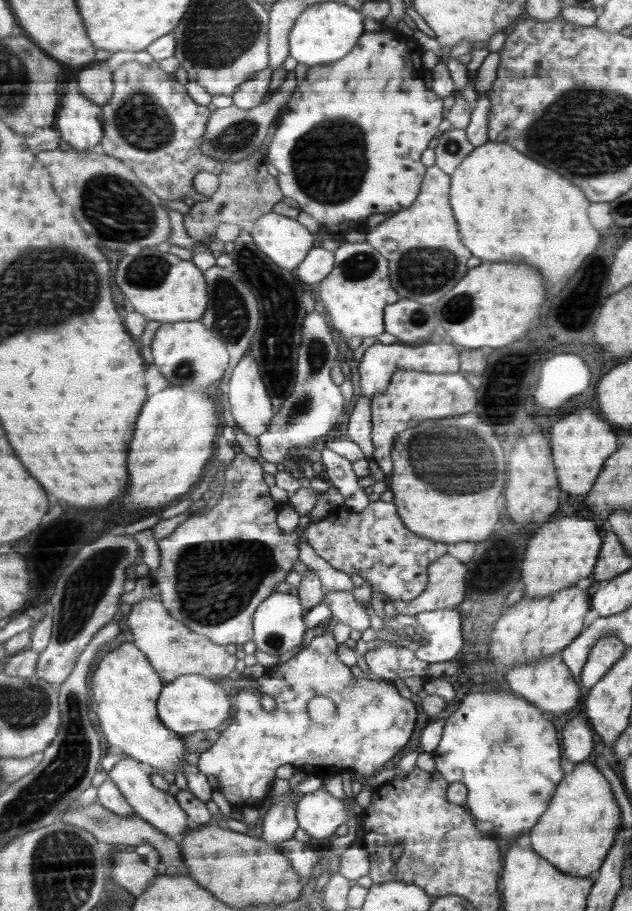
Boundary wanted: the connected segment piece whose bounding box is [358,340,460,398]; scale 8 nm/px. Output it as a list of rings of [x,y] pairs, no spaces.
[[[378,340],[364,351],[360,360],[358,374],[360,374],[361,396],[372,398],[374,395],[382,394],[392,374],[396,370],[417,370],[418,372],[443,373],[459,371],[459,352],[456,347],[441,341],[439,344],[408,345],[404,342],[394,344],[382,344]]]

